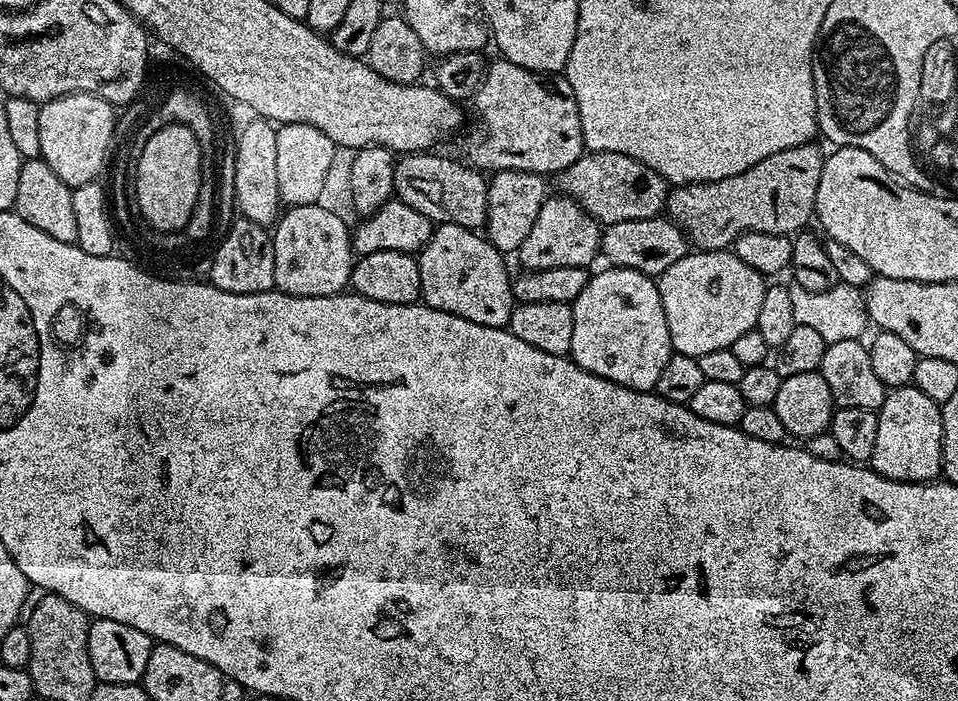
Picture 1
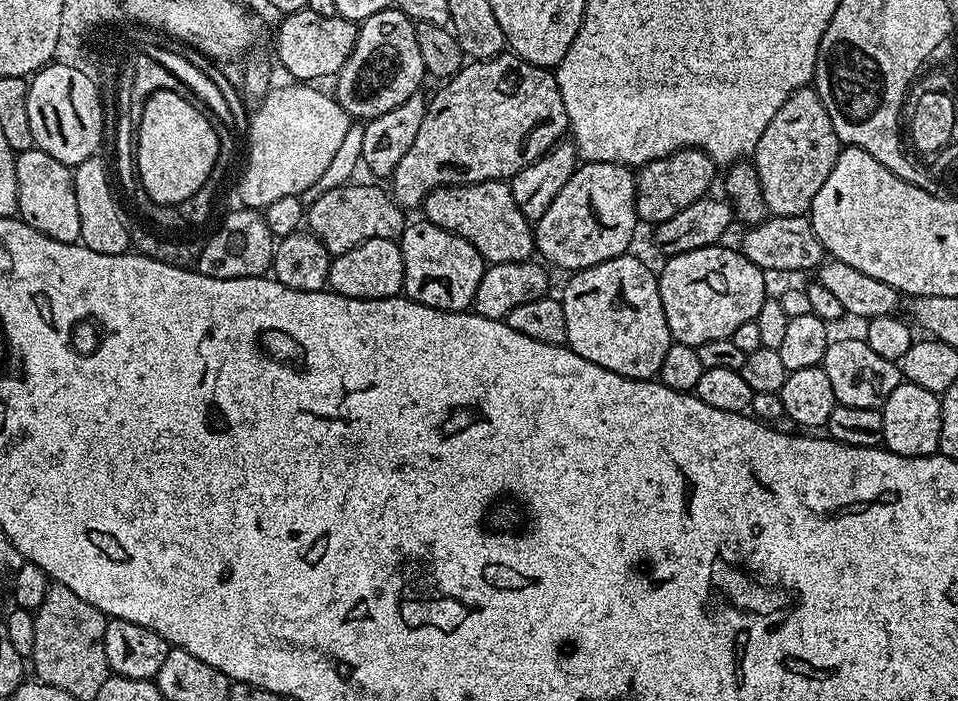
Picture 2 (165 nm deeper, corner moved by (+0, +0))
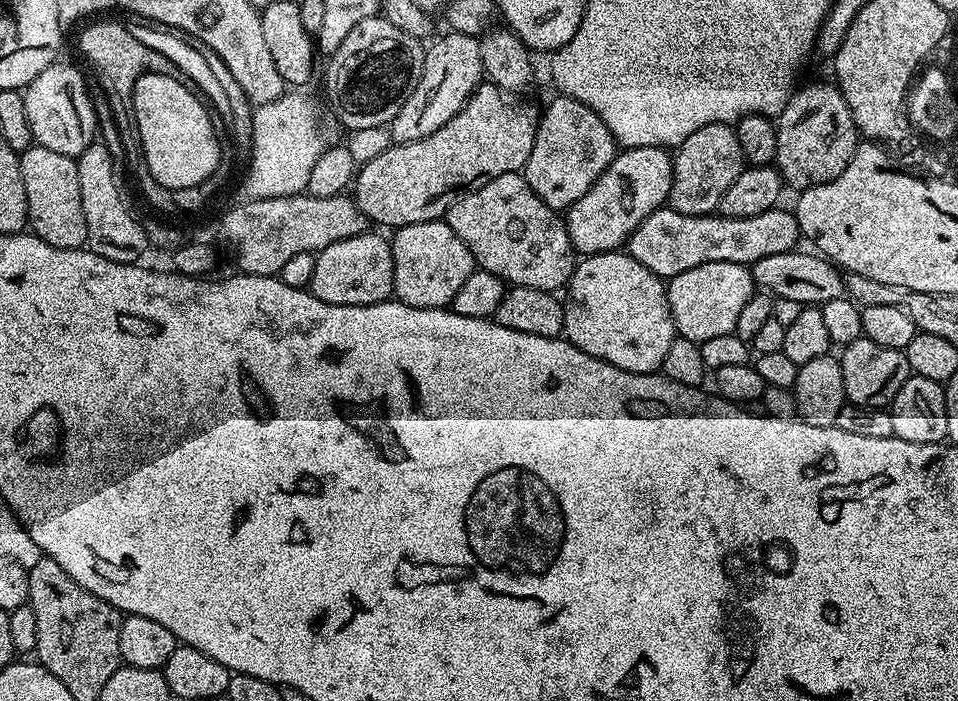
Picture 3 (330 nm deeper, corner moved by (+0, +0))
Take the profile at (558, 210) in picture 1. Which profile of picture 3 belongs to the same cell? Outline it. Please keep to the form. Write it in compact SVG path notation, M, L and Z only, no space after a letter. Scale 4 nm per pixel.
M638 146L637 148L624 148L617 151L616 157L602 170L602 174L574 202L566 209L566 231L568 241L573 249L580 254L595 254L598 252L614 252L621 246L627 245L634 230L654 210L665 207L668 195L670 194L670 182L672 181L672 156L667 148L655 148L654 146Z

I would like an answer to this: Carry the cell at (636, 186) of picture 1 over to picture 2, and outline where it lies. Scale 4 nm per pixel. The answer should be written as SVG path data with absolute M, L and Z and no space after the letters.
M684 148L681 152L671 152L660 160L651 160L636 172L636 215L649 226L655 226L666 222L666 218L674 218L686 206L694 206L694 202L704 199L709 195L712 179L715 178L718 166L704 153L703 148Z

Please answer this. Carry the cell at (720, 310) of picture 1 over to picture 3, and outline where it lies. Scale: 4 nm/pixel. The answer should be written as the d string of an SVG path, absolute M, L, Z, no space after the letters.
M710 262L694 266L694 270L686 270L671 277L666 287L677 336L698 345L706 342L706 338L716 337L717 334L735 332L742 306L746 306L746 302L750 302L754 295L751 271L745 265L734 262Z

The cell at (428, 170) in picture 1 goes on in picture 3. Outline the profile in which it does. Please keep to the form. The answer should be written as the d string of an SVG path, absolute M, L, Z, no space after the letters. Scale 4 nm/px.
M507 172L457 196L448 207L446 223L454 234L458 234L458 238L462 238L462 242L466 242L479 271L494 274L508 286L530 286L555 293L567 285L572 269L578 263L572 244L568 241L565 221L556 216L559 215L548 208L546 202L534 194L534 190L530 190L520 172Z

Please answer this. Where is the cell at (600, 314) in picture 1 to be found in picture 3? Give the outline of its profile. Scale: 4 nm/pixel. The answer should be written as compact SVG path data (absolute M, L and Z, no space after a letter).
M624 250L585 255L572 269L572 277L566 285L567 292L568 300L566 296L563 301L563 335L571 344L578 346L578 350L627 372L656 374L663 369L666 350L670 350L670 342L677 337L668 305L668 289L665 281L642 266L640 260L635 260Z

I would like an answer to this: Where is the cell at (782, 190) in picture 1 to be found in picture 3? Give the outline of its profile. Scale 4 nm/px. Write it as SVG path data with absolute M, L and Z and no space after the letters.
M835 83L797 87L788 97L780 115L775 117L774 123L774 166L780 171L780 177L789 189L803 190L816 184L825 184L838 178L838 174L842 174L842 170L850 166L850 158L854 158L858 143L858 129L850 114L850 106L846 106L846 98Z

